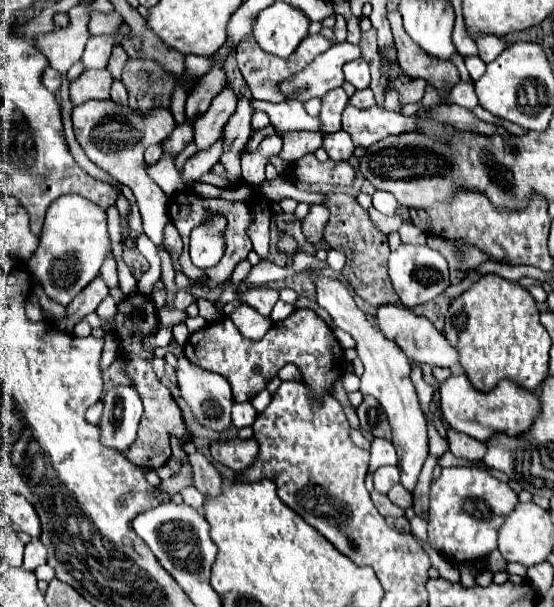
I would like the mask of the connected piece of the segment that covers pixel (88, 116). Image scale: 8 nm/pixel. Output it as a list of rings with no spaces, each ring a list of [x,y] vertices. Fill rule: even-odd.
[[[111,99],[107,101],[87,101],[73,107],[73,127],[75,137],[85,151],[85,155],[119,183],[127,185],[137,201],[137,207],[143,217],[143,229],[147,237],[161,247],[163,245],[163,227],[169,223],[169,197],[155,181],[143,171],[145,159],[143,149],[151,143],[161,143],[167,137],[167,127],[171,127],[171,111],[165,107],[153,109],[145,119],[139,113],[133,113],[129,107],[123,109]]]

